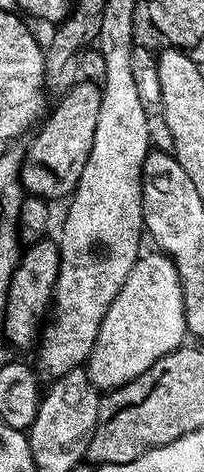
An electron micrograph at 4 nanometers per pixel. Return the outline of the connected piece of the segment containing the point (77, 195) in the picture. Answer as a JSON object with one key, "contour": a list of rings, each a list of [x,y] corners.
{"contour":[[[131,69],[126,70],[126,73],[109,71],[101,83],[101,90],[91,155],[87,155],[87,167],[83,167],[83,175],[68,198],[69,214],[61,225],[61,237],[59,236],[61,262],[57,286],[53,290],[51,316],[39,334],[39,348],[36,350],[36,353],[38,352],[36,368],[42,374],[45,372],[49,379],[67,375],[72,369],[88,362],[89,352],[95,347],[95,339],[99,335],[101,324],[113,300],[127,283],[127,275],[131,275],[131,267],[142,252],[141,175],[145,172],[145,158],[151,152],[146,111],[142,100],[139,99],[137,81]]]}

